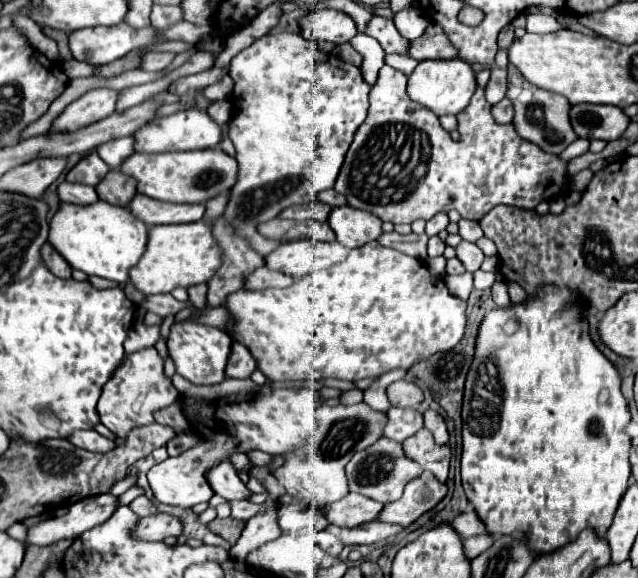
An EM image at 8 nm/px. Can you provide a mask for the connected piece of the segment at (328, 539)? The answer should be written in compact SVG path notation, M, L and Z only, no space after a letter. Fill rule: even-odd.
M321 532L321 534L319 534L319 544L321 544L321 548L323 548L325 552L329 552L329 554L333 554L333 556L337 556L337 554L343 550L343 546L345 546L337 536L333 536L333 534L329 534L329 532Z

